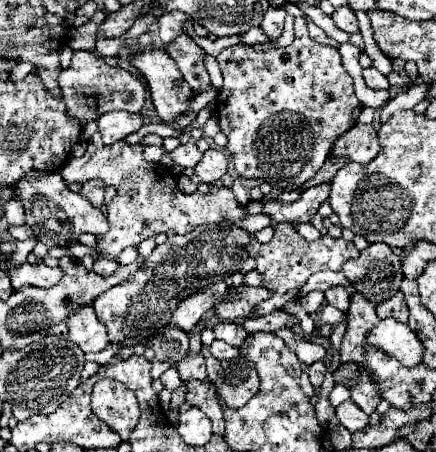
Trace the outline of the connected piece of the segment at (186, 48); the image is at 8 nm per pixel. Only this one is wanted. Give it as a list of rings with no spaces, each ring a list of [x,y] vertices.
[[[188,35],[176,37],[168,47],[166,53],[176,61],[182,77],[186,83],[196,91],[202,93],[212,87],[212,81],[208,77],[208,71],[204,67],[206,51]]]

